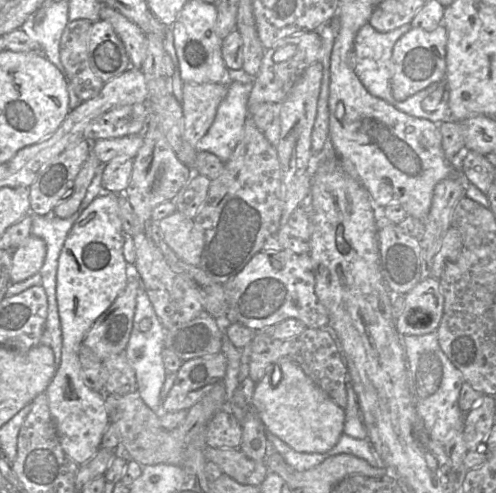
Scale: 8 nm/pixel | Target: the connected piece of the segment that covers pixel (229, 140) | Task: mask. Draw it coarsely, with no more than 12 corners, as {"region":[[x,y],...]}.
{"region":[[229,70],[216,117],[197,143],[199,152],[228,162],[244,137],[255,80]]}

